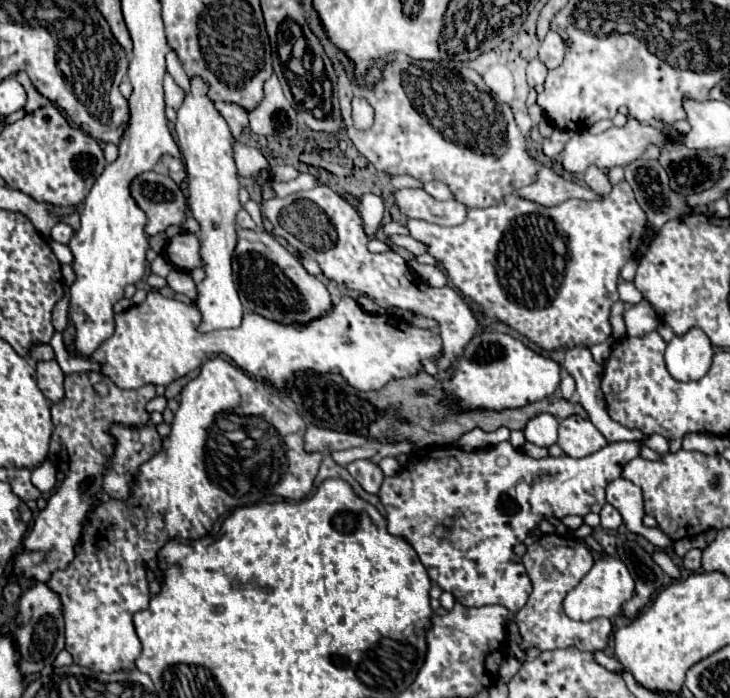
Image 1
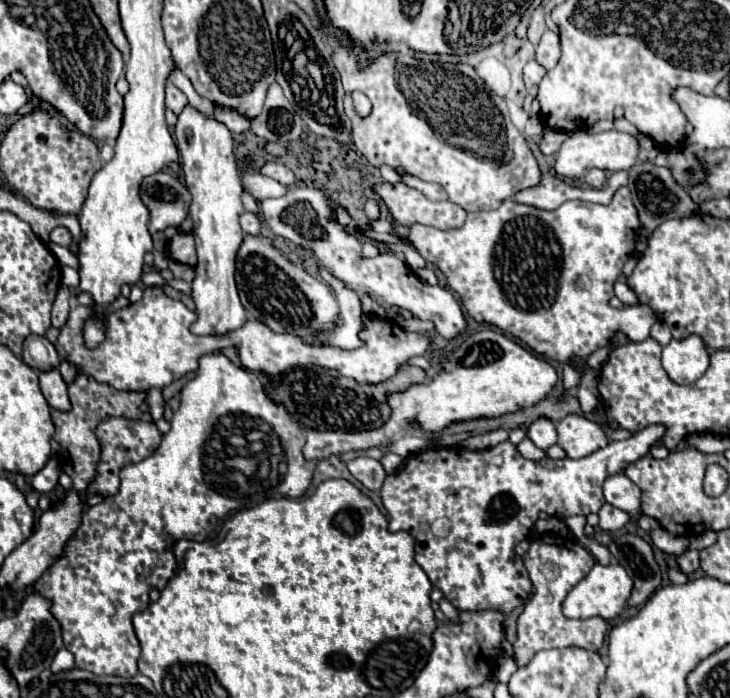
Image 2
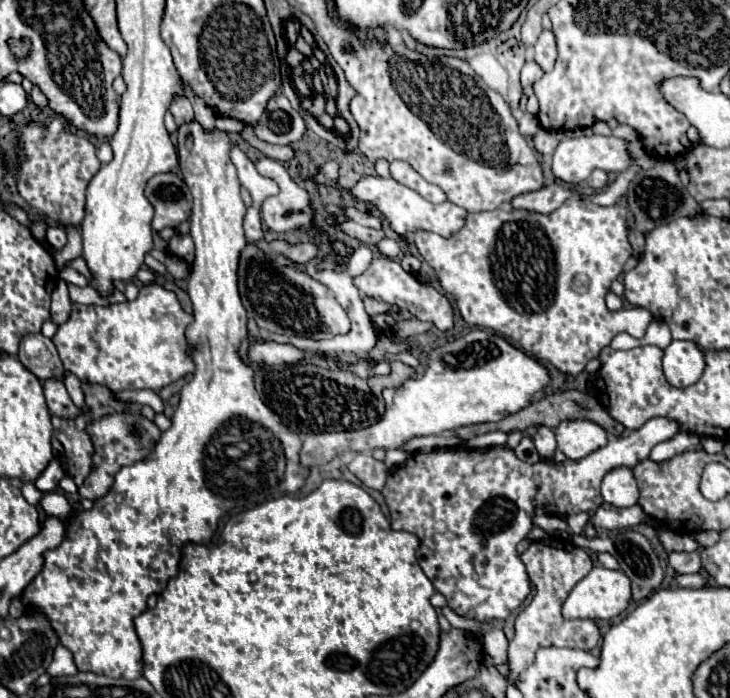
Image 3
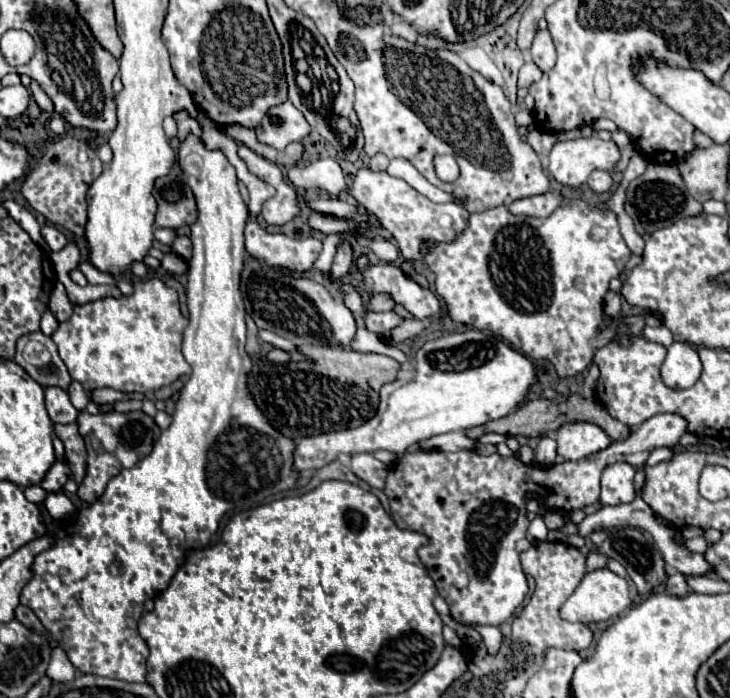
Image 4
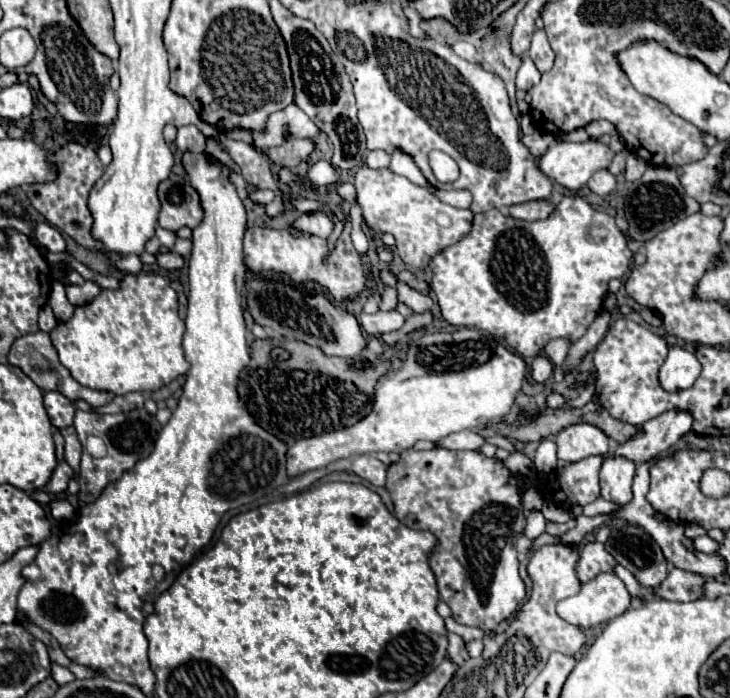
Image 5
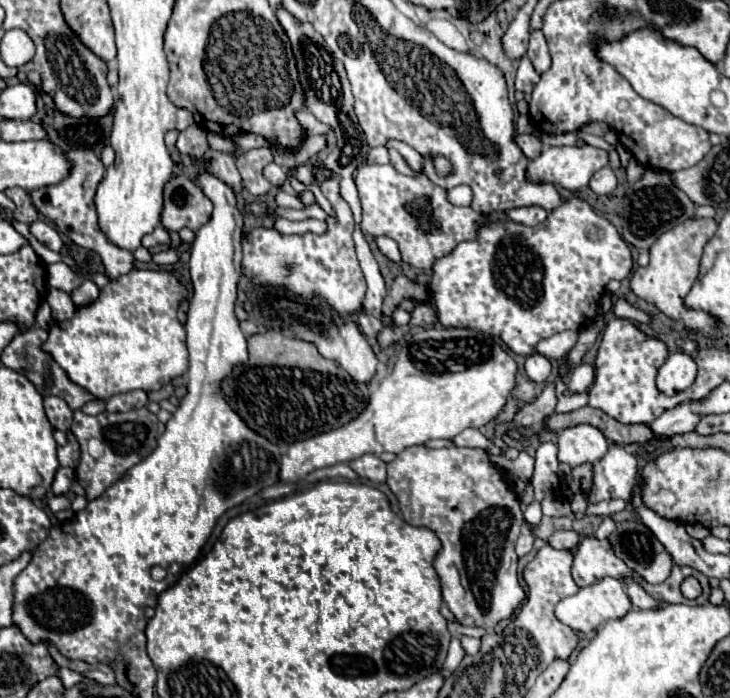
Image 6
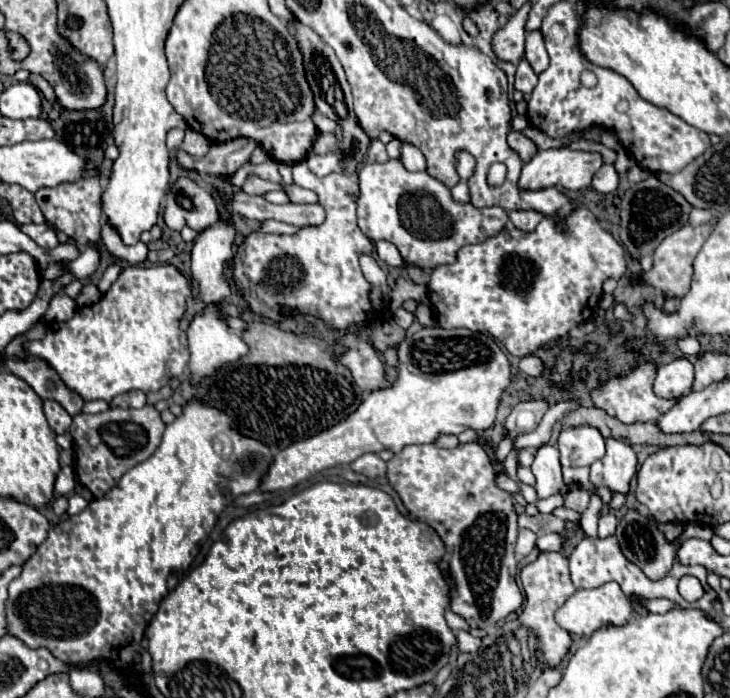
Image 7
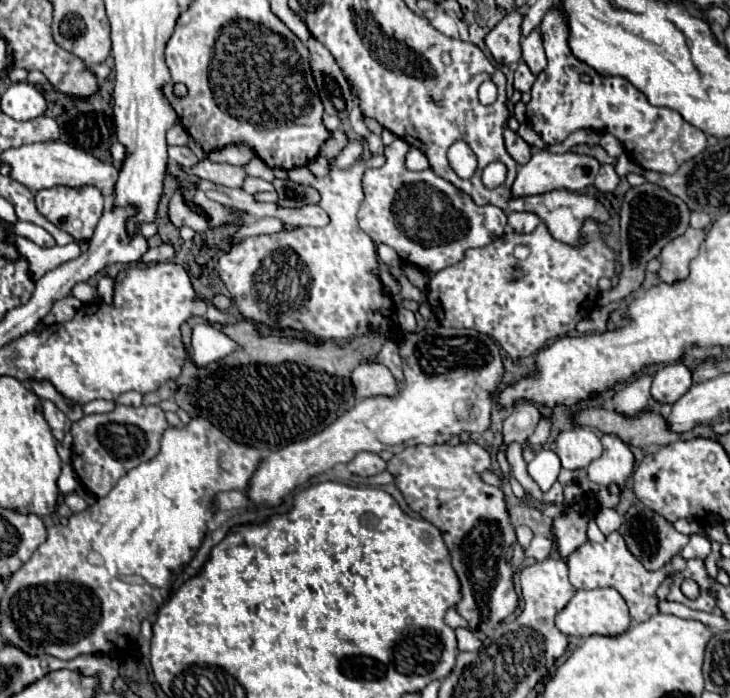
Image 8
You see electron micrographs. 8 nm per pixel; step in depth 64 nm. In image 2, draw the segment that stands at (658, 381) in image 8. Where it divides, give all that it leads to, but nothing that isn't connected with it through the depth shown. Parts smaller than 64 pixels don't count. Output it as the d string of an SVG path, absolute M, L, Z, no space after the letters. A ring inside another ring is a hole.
M688 336L684 340L672 340L662 350L662 366L672 382L692 384L710 364L708 350L700 336Z

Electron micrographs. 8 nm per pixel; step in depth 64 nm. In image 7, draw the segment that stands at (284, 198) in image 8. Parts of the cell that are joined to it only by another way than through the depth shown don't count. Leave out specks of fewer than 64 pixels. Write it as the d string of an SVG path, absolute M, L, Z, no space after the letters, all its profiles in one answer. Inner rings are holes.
M282 184L282 190L286 192L286 196L288 196L288 200L292 204L312 204L312 202L318 202L316 200L316 192L300 188L296 184Z

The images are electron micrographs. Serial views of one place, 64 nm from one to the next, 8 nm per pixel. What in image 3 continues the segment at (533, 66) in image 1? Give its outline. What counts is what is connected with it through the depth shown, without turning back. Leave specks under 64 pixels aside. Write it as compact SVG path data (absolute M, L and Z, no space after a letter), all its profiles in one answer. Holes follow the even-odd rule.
M526 62L524 68L522 68L522 74L520 74L520 80L522 80L522 86L530 86L534 84L536 80L540 80L542 76L542 68L536 64L536 62Z

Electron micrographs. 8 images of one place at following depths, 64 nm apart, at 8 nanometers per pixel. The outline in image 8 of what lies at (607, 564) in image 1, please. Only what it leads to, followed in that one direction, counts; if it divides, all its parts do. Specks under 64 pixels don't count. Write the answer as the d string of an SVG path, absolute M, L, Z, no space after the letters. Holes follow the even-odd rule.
M600 588L600 590L578 590L574 598L568 602L568 606L556 616L556 628L564 636L618 636L620 632L626 632L630 628L630 614L628 606L622 600L622 596L614 588Z

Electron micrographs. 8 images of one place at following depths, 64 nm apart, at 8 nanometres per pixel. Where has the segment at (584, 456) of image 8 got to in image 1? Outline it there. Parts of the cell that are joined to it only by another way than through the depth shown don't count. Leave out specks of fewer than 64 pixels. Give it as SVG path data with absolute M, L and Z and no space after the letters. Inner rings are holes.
M568 416L558 426L558 446L572 458L584 458L598 452L608 442L602 432L582 416Z

